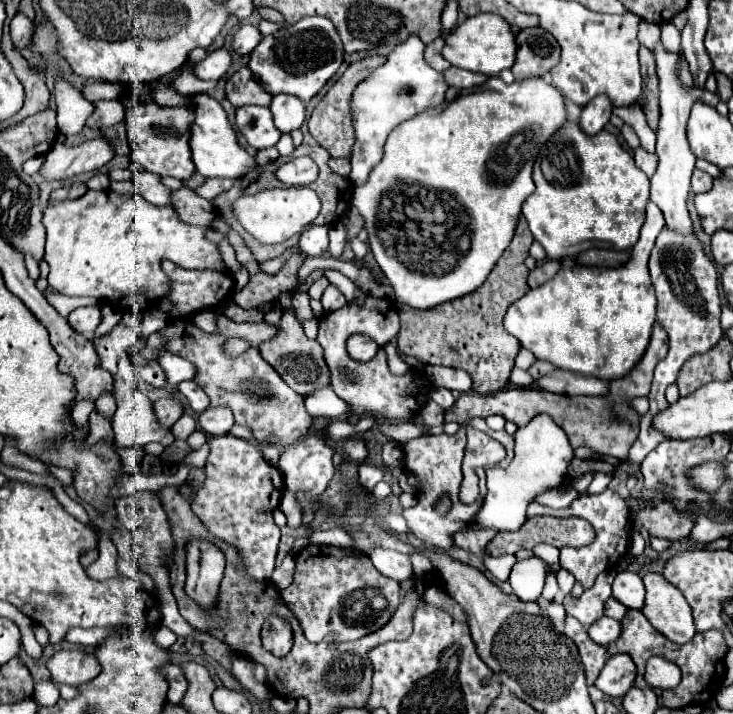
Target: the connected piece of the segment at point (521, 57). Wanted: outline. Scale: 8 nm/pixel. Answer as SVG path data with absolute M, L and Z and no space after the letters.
M540 26L520 30L516 34L516 42L518 54L512 66L516 80L544 76L560 60L560 46L556 38L550 32L542 30Z

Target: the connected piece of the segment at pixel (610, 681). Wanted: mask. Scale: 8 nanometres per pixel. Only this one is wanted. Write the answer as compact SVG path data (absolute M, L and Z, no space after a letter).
M626 654L610 656L606 666L602 668L594 686L602 690L606 696L624 696L636 678L636 666Z

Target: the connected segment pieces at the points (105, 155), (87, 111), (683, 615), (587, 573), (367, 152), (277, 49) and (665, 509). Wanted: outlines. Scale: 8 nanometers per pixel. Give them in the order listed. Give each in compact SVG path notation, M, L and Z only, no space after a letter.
M106 136L92 138L82 142L80 146L52 146L46 154L46 164L40 174L48 180L56 178L72 178L82 172L98 170L114 158L114 146Z
M56 80L56 104L58 104L58 132L60 134L78 134L86 120L96 110L94 102L86 100L76 88L66 80Z
M646 574L644 586L646 604L642 612L652 626L676 644L690 642L696 634L696 624L686 598L682 598L682 592L666 582L662 574Z
M604 490L602 494L596 496L580 496L578 500L572 502L572 506L568 508L560 508L560 510L552 510L546 508L538 502L532 502L528 506L528 516L536 516L540 512L568 512L568 516L584 517L594 524L596 528L596 540L590 546L584 548L564 548L560 550L560 566L566 568L578 584L582 584L584 590L588 590L590 586L594 586L598 574L602 574L606 568L614 568L628 552L628 540L630 540L630 528L632 528L632 512L628 508L628 504L618 496L618 492L614 490Z
M410 36L404 42L400 42L386 58L386 62L376 68L368 78L364 78L352 98L350 98L350 114L354 118L354 132L356 142L352 146L352 172L350 180L354 186L362 186L368 180L370 170L382 160L384 154L384 142L388 134L404 120L434 108L444 102L444 94L448 90L448 84L444 82L442 74L432 70L424 62L424 44L418 36Z
M312 16L262 38L258 48L250 52L248 68L272 96L292 94L296 98L302 98L302 102L308 102L326 84L326 80L336 74L342 58L344 48L332 22L322 16Z
M658 504L656 508L644 508L636 516L636 524L640 528L646 528L650 536L654 538L666 538L666 540L680 540L686 538L694 526L694 522L674 510L670 504Z

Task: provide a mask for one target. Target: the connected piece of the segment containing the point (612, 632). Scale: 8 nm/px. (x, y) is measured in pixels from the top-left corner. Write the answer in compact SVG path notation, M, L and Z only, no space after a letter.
M602 616L594 626L588 626L586 632L588 632L588 636L590 636L596 644L608 646L610 642L614 642L614 640L618 638L618 634L620 634L620 622Z

